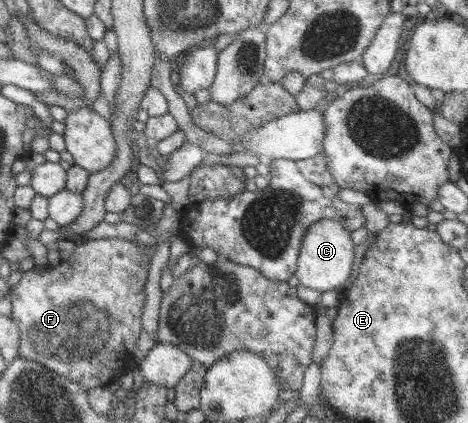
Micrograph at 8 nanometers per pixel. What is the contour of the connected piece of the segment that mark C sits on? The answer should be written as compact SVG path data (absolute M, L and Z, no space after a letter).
M332 218L332 220L318 220L306 228L301 239L294 271L296 280L304 288L318 290L321 293L326 290L338 291L340 286L345 286L352 268L354 245L349 231L341 227L342 218Z

